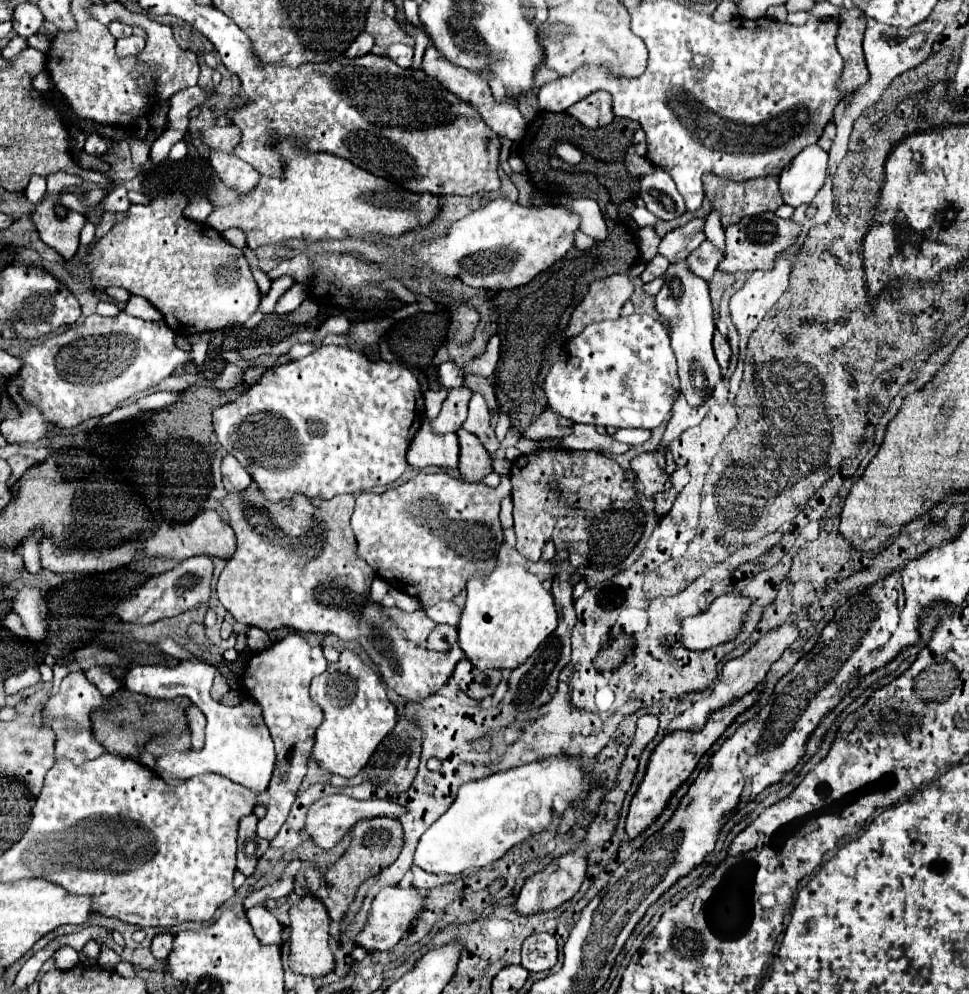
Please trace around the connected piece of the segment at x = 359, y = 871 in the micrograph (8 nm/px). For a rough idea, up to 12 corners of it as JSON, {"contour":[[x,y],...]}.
{"contour":[[362,820],[326,872],[308,888],[342,922],[360,884],[402,850],[402,824]]}

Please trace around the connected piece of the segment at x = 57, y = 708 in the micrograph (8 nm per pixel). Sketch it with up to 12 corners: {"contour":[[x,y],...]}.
{"contour":[[82,670],[70,672],[44,706],[56,760],[82,764],[106,748],[90,714],[106,696]]}

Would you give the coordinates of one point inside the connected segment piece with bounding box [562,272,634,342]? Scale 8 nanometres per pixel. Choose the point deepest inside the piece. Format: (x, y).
(606, 297)

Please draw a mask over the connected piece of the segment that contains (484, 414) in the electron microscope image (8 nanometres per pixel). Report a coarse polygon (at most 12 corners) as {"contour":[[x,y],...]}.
{"contour":[[472,394],[462,428],[476,434],[490,454],[500,442],[482,394]]}

